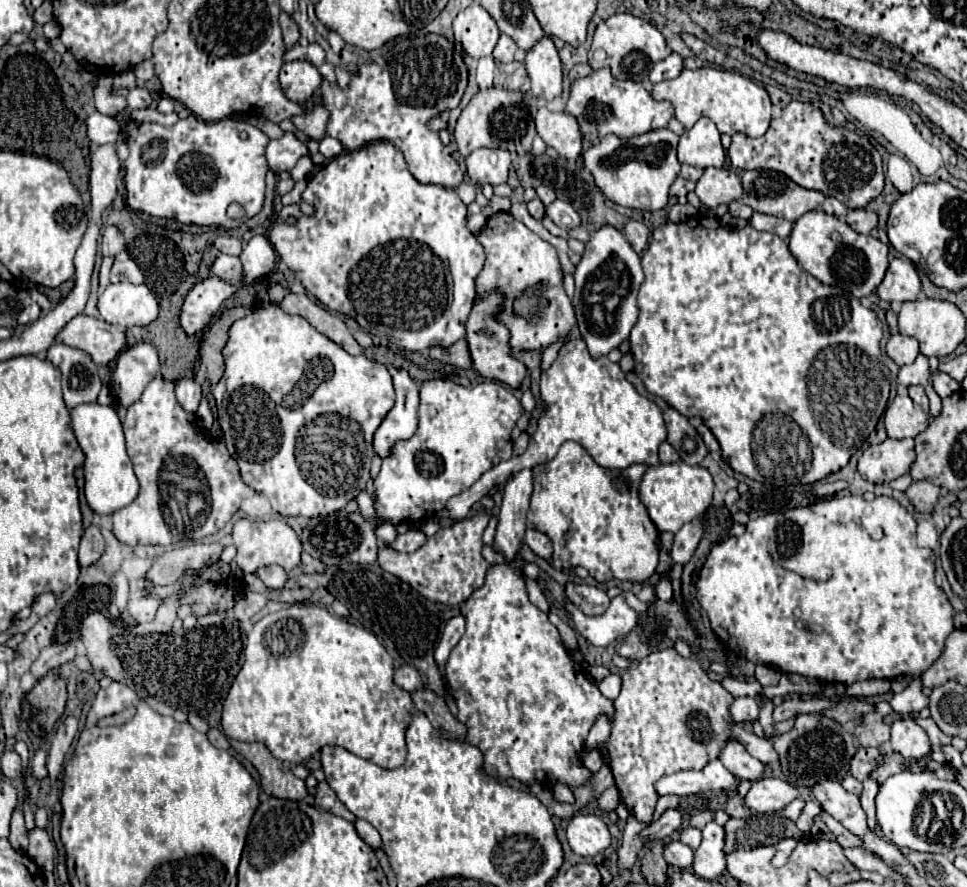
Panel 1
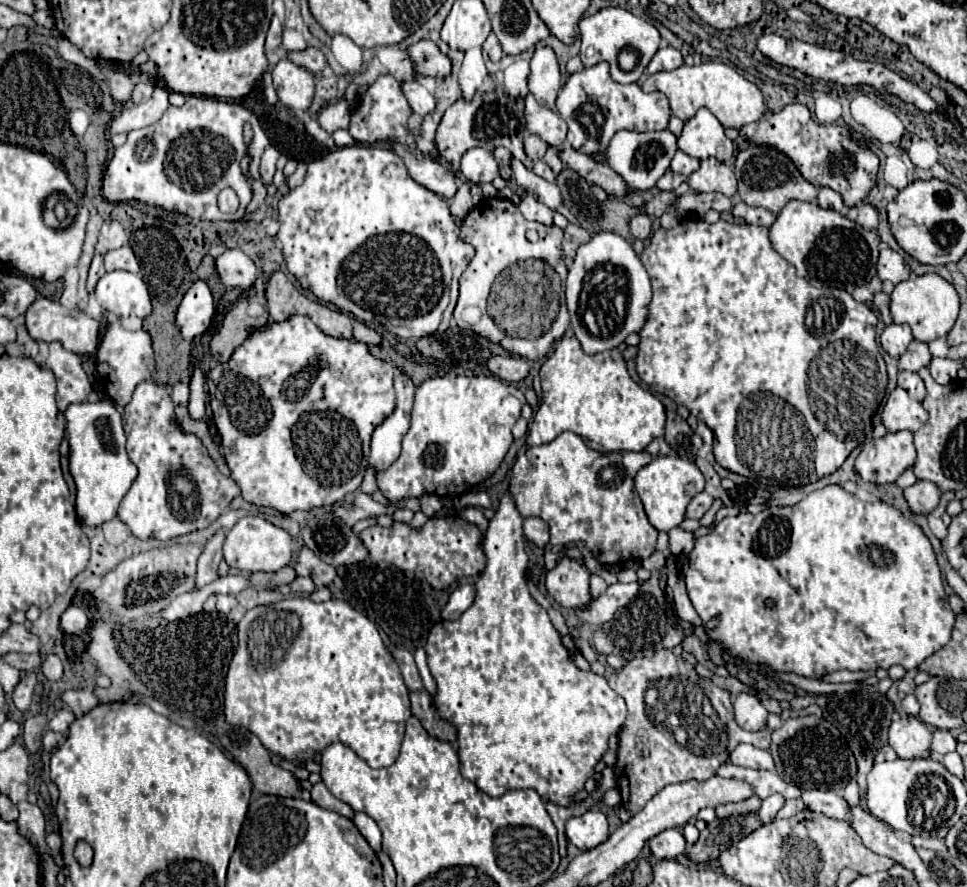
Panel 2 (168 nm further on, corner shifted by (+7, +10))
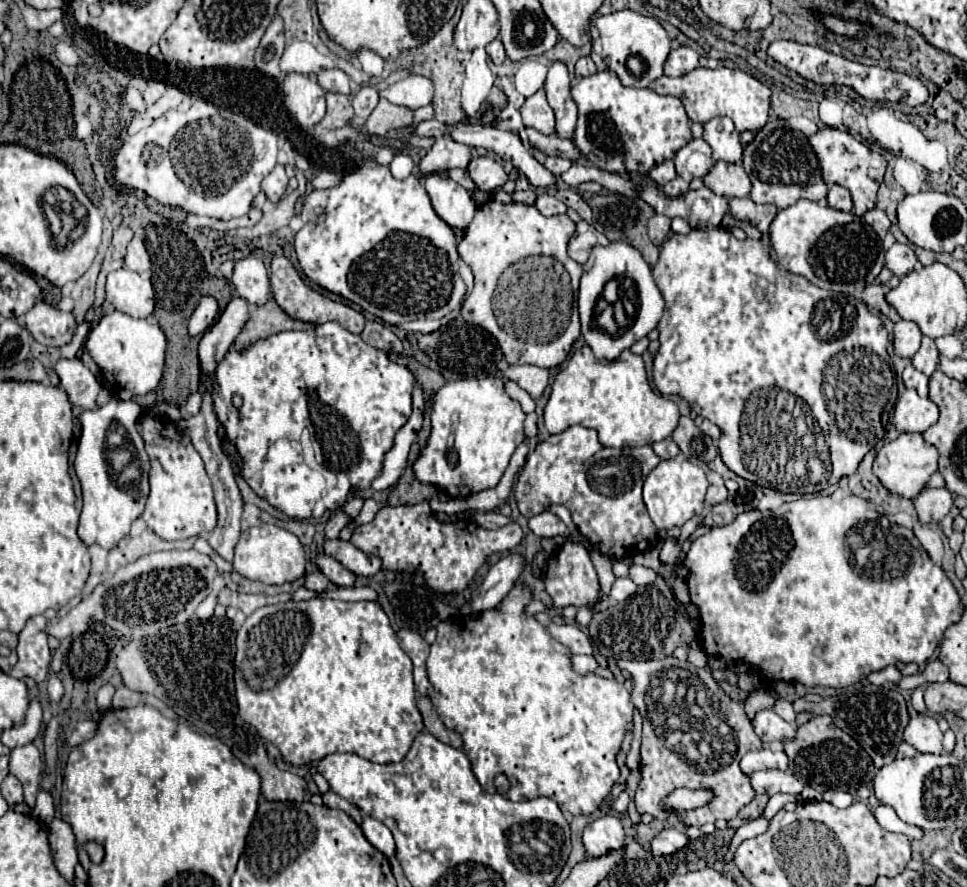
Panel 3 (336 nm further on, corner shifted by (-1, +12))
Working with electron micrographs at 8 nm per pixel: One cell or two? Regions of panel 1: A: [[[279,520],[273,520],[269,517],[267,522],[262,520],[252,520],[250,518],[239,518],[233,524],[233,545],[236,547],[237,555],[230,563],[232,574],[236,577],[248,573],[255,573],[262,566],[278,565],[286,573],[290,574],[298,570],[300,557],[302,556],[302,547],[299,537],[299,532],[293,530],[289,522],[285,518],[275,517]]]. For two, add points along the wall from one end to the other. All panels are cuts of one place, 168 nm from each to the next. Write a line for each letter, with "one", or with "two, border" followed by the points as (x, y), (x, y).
A: one

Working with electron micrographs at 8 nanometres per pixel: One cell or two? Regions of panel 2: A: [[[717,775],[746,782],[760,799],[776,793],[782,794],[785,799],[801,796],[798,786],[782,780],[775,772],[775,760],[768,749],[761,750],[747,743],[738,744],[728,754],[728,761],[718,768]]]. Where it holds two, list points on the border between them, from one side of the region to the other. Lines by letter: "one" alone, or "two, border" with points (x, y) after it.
A: two, border (728, 761), (742, 767), (774, 771)

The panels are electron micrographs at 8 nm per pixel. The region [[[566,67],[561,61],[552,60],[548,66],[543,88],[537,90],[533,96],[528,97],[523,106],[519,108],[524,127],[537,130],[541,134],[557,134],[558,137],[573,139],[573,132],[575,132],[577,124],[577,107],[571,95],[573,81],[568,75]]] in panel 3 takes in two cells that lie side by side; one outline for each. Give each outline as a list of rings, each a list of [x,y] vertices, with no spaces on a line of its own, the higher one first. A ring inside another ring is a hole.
[[[552,60],[548,66],[543,90],[555,115],[556,134],[558,137],[573,139],[577,124],[577,107],[571,95],[573,81],[566,67],[561,61]]]
[[[543,88],[537,90],[533,96],[528,97],[519,111],[524,127],[537,130],[541,134],[556,134],[555,115],[548,105]]]

